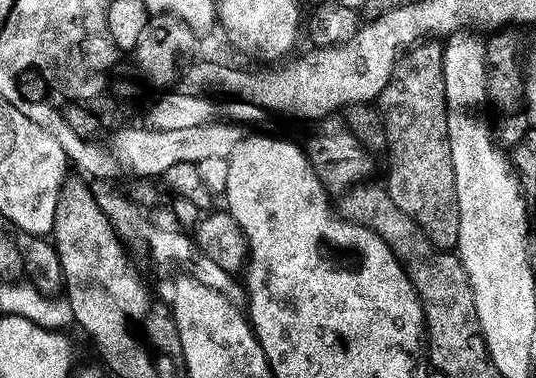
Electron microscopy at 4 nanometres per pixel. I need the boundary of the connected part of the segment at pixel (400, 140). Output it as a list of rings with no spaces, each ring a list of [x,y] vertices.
[[[424,40],[396,60],[389,84],[379,93],[377,109],[383,118],[383,127],[387,137],[387,182],[385,188],[405,212],[425,232],[425,236],[440,250],[451,250],[459,245],[459,213],[457,196],[453,180],[453,160],[447,135],[447,97],[445,96],[445,76],[443,75],[443,46],[435,40]]]

